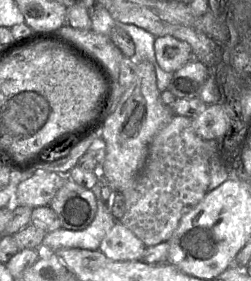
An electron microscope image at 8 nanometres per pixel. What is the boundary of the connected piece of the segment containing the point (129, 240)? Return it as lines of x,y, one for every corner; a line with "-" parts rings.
120,222
103,237
99,250
114,261
142,260
146,249
144,242

